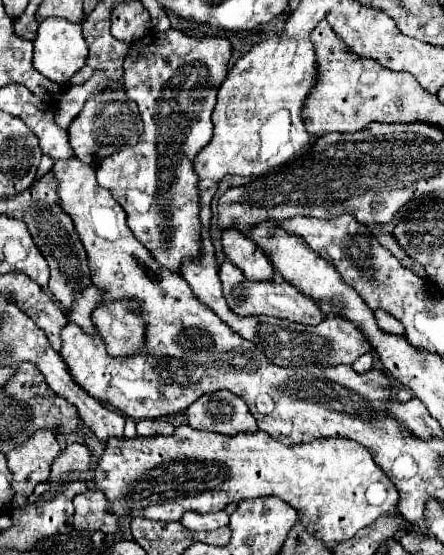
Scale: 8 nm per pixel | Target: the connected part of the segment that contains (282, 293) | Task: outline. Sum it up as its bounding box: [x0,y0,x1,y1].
[219,261,325,325]

